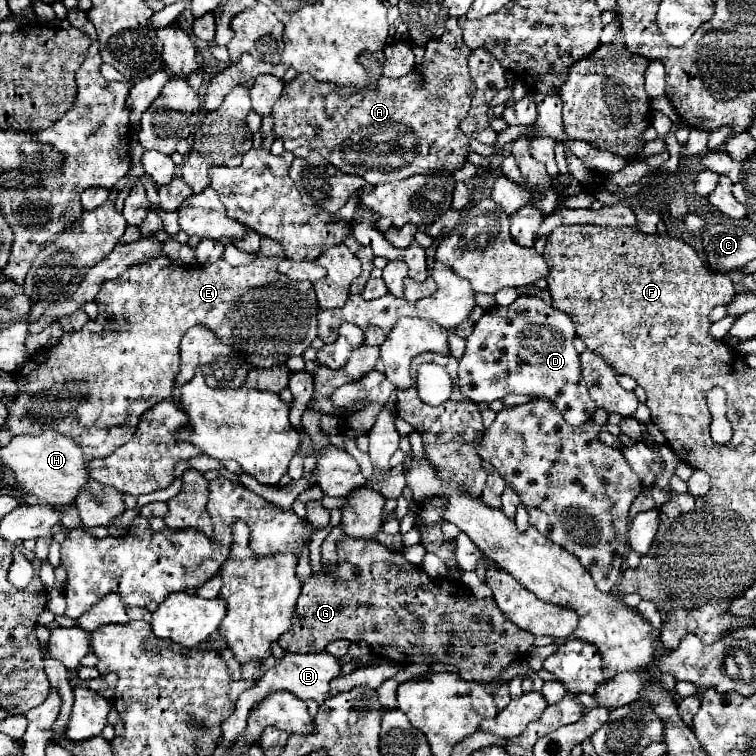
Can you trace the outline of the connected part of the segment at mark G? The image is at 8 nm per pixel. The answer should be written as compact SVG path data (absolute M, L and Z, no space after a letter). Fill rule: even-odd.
M345 535L345 537L337 543L337 555L339 555L337 567L325 567L325 565L321 565L319 571L313 571L313 573L303 581L303 589L301 589L301 595L299 595L299 601L297 601L297 609L295 609L295 613L293 613L291 629L279 637L279 645L281 645L285 651L293 651L293 653L321 653L321 651L325 651L325 647L327 647L333 639L349 639L349 641L353 641L353 643L355 643L355 641L365 641L365 643L373 649L373 655L391 659L391 661L397 661L399 665L403 665L403 663L437 663L437 661L441 661L441 663L455 665L465 681L501 683L495 690L495 693L493 693L494 701L499 710L502 710L510 703L511 698L507 687L508 681L503 681L501 679L501 671L503 671L505 667L509 667L513 661L521 661L521 659L527 659L527 657L529 657L529 653L535 649L535 643L533 643L535 635L533 635L533 633L527 633L527 631L521 631L517 625L513 625L513 623L501 613L501 609L497 607L497 603L493 601L493 597L475 599L475 597L471 597L471 595L465 595L463 587L461 587L461 585L455 585L455 581L449 579L449 577L429 579L429 577L423 573L421 567L411 565L409 561L403 559L401 553L387 549L387 547L381 545L379 541L353 539L353 537L347 537L347 535Z

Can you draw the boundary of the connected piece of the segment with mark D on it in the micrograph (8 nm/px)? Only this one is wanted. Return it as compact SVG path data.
M521 295L511 305L501 307L495 305L483 313L483 317L475 323L473 333L467 337L465 353L459 359L459 389L461 393L475 403L491 403L495 399L503 399L509 393L517 395L533 395L533 397L549 397L563 413L565 421L573 427L579 427L593 419L597 405L593 403L589 389L581 377L579 353L573 347L575 327L567 313L547 305L539 297Z

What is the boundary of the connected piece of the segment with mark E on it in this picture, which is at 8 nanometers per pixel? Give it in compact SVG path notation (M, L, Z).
M263 237L261 251L255 253L255 259L249 265L241 267L233 267L225 261L183 267L171 265L171 259L161 255L127 267L123 275L101 285L101 291L95 297L95 303L99 305L99 317L95 321L87 321L81 331L63 333L57 345L41 349L15 371L15 383L20 395L15 395L7 403L9 417L1 425L1 431L33 433L53 429L63 433L65 425L65 435L79 439L95 427L95 431L113 431L113 445L117 443L115 437L119 437L119 433L123 433L123 441L129 441L137 427L137 419L133 419L133 413L129 411L129 401L161 401L171 397L175 375L181 365L179 341L189 327L199 323L205 323L225 343L233 345L239 353L245 353L253 367L273 367L285 363L293 355L303 355L317 337L315 315L319 305L311 283L289 281L285 275L281 277L277 273L277 263L283 259L283 245Z

